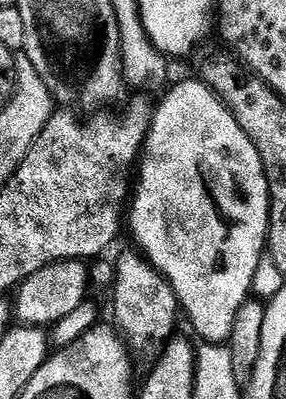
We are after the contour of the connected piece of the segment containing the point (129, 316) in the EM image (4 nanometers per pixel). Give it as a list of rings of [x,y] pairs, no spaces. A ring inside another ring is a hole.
[[[133,253],[122,254],[116,258],[112,285],[114,318],[118,322],[126,318],[126,323],[123,324],[122,330],[120,329],[125,345],[131,351],[134,349],[136,353],[153,359],[170,339],[175,337],[174,325],[178,322],[178,314],[180,318],[180,307],[178,298],[174,295],[174,289],[167,282],[166,277],[159,274],[145,257],[139,253]]]

